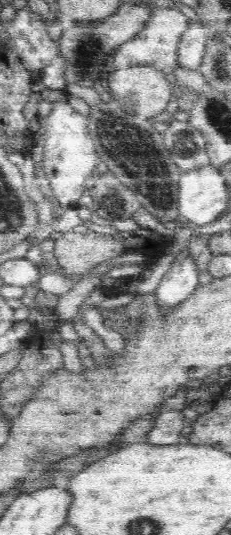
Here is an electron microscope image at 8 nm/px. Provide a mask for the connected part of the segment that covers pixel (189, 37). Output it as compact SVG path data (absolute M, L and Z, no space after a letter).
M188 19L188 29L182 33L177 49L177 66L190 71L199 69L209 38L210 34L202 23Z

